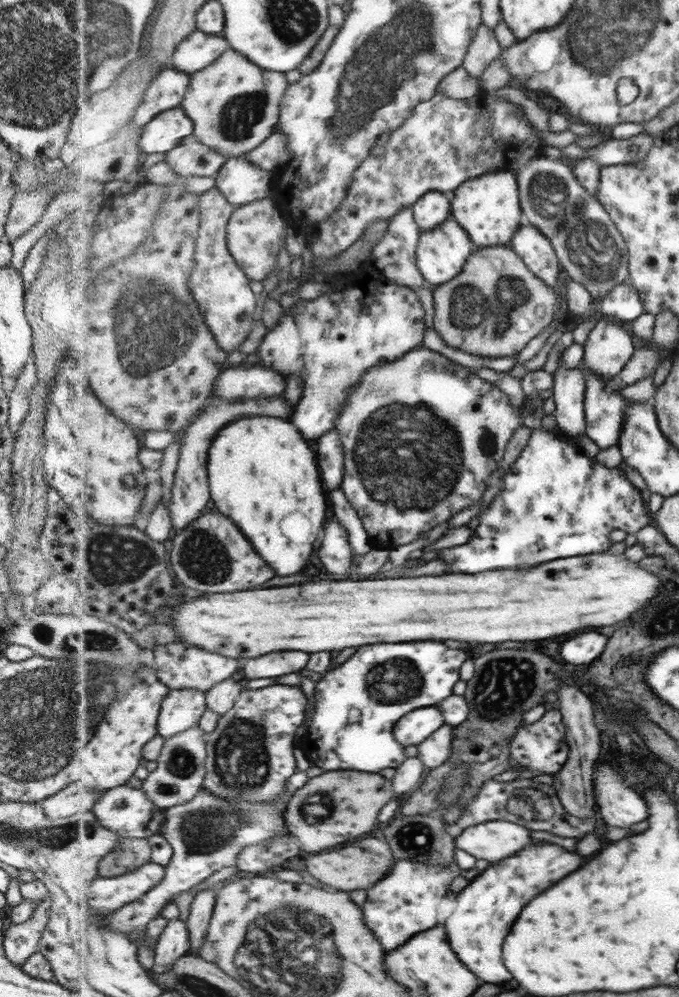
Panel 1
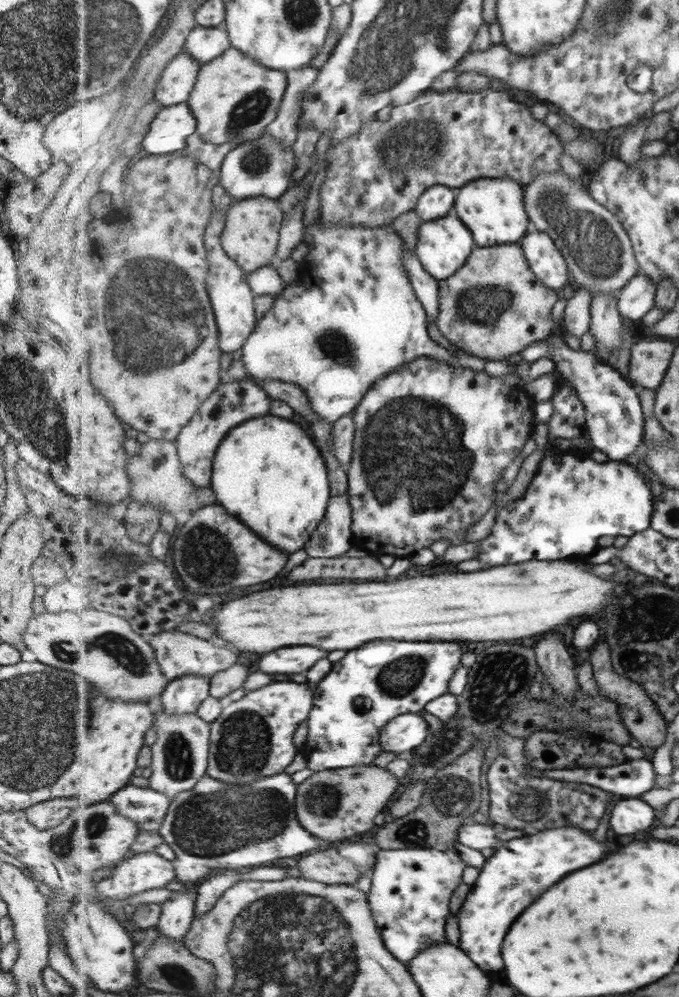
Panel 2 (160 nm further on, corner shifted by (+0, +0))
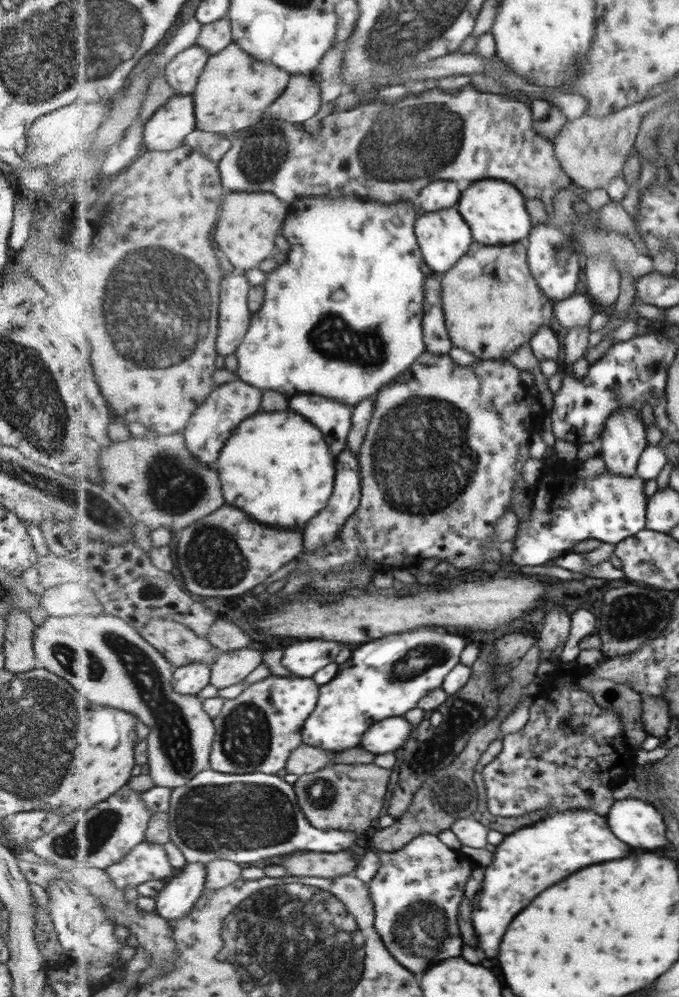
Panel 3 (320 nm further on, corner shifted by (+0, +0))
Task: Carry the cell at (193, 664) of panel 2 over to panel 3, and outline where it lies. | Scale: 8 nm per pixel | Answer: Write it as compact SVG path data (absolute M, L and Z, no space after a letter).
M153 617L139 631L175 668L193 661L213 665L223 654L206 637L199 636L187 625L165 617Z

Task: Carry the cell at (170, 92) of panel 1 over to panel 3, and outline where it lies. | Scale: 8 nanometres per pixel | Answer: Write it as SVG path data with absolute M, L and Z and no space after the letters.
M201 45L193 46L177 54L162 72L177 95L193 95L212 54Z

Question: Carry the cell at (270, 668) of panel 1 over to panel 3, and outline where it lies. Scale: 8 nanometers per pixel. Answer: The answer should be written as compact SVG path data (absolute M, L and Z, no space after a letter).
M309 640L293 644L285 650L283 666L289 668L297 676L315 676L319 670L335 662L335 658L341 654L343 644L339 642L325 642L325 640Z

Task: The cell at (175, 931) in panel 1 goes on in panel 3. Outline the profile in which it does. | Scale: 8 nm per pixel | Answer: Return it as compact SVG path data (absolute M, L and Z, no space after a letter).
M188 862L177 871L156 896L158 913L171 921L185 917L204 894L207 883L207 867L200 862Z

